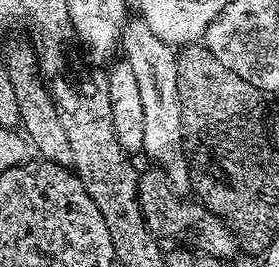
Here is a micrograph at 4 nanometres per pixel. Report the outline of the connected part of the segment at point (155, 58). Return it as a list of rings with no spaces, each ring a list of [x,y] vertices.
[[[131,20],[120,42],[121,48],[126,49],[129,64],[136,71],[136,84],[140,87],[140,104],[144,106],[144,143],[142,153],[150,156],[155,166],[166,175],[167,182],[175,190],[189,190],[192,185],[187,154],[184,152],[184,134],[182,131],[182,108],[180,107],[180,87],[178,86],[178,53],[169,41],[160,39],[145,20]]]

